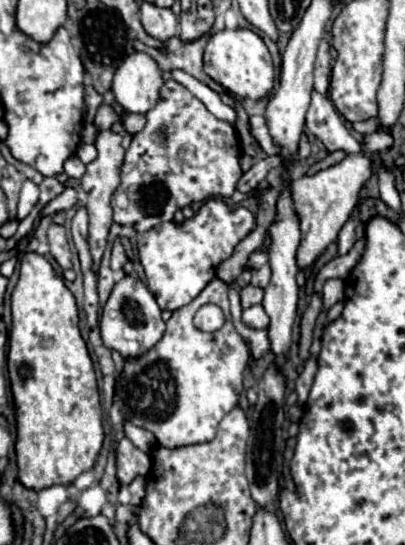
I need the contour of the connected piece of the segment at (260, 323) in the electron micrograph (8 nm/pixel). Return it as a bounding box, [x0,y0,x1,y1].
[243,304,269,328]

